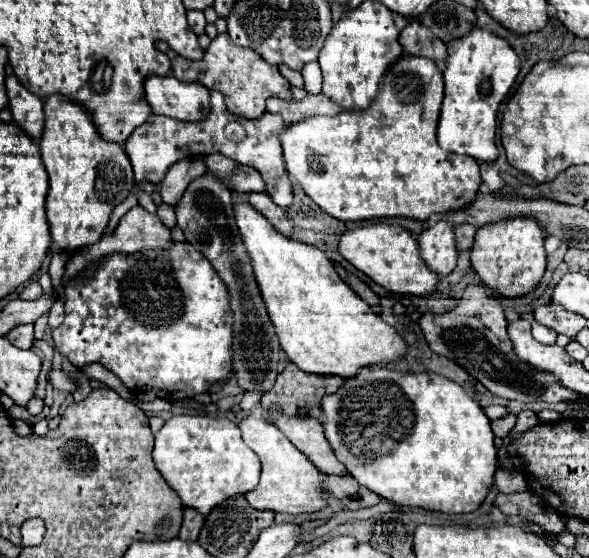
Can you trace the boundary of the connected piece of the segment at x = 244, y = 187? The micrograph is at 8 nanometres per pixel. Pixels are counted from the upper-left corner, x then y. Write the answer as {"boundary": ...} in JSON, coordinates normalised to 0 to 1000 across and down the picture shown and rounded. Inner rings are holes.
{"boundary":[[[407,297],[404,312],[390,319],[390,330],[401,344],[452,344],[452,330],[441,308],[424,297]]]}

